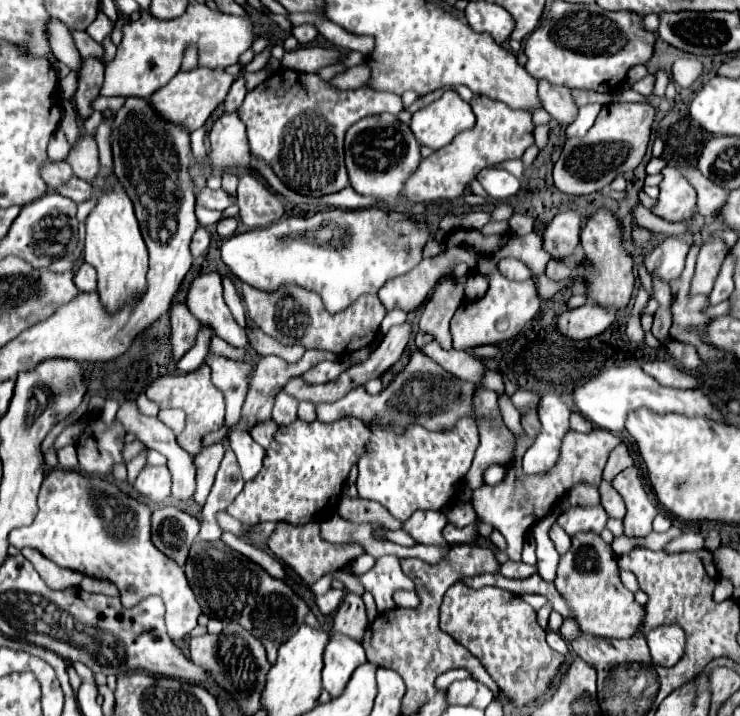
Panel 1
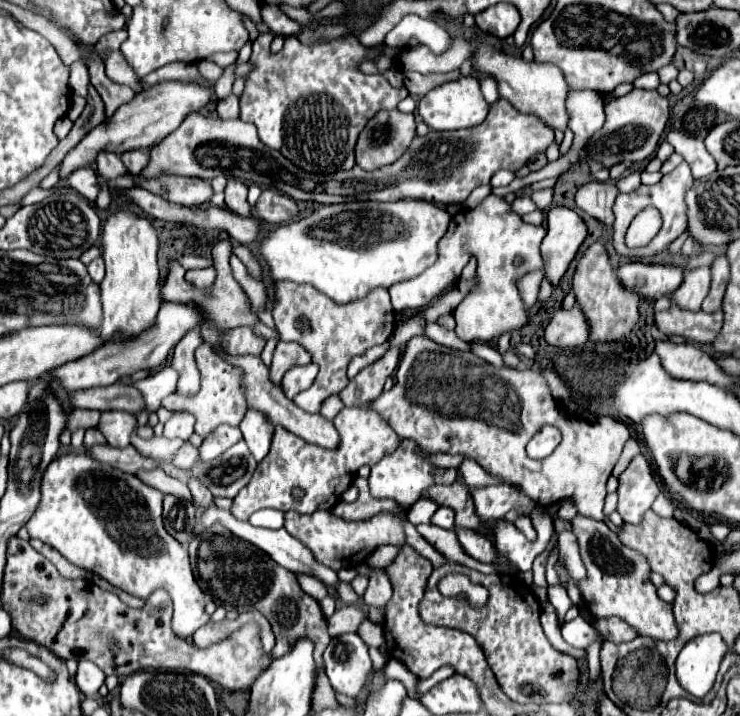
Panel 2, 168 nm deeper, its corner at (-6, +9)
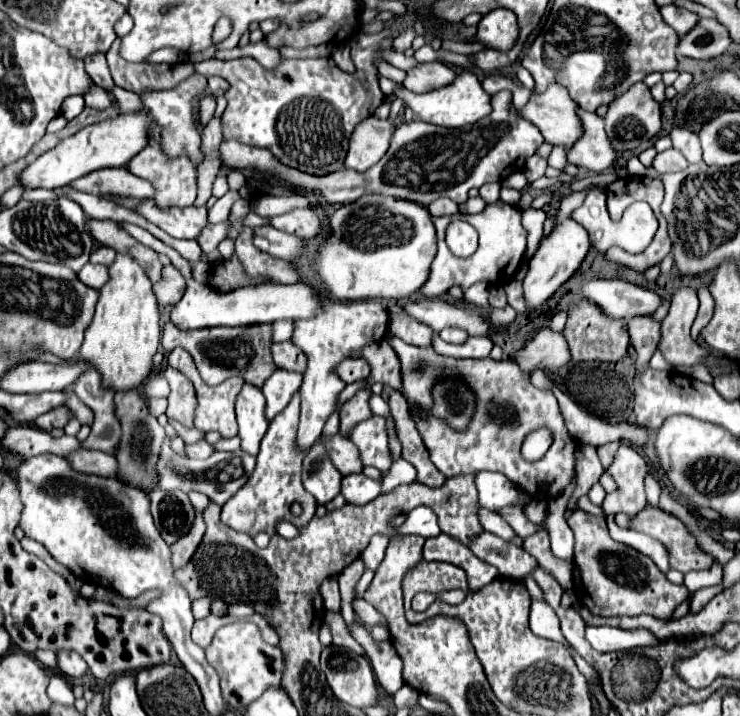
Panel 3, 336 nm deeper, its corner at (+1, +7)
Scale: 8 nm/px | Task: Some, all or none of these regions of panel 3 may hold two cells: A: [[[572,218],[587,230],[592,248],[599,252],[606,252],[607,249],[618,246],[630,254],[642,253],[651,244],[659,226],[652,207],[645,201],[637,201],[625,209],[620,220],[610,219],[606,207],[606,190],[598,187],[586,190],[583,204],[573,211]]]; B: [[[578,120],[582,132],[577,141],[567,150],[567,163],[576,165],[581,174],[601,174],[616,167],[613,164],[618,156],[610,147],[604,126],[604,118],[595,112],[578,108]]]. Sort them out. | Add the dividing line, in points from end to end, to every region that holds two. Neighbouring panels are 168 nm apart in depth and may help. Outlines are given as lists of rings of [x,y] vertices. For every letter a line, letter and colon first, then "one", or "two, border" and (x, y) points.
A: one
B: one

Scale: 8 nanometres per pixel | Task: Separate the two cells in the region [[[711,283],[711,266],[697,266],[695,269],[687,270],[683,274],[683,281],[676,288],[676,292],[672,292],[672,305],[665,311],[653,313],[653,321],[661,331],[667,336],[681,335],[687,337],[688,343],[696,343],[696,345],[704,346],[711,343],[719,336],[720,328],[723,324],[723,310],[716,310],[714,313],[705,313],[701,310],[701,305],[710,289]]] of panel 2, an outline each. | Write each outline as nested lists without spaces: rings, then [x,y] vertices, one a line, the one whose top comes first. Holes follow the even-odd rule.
[[[697,266],[683,274],[683,281],[672,292],[672,304],[686,311],[701,311],[701,305],[710,289],[711,266]]]
[[[672,304],[669,309],[653,314],[652,320],[658,331],[667,336],[685,336],[688,343],[700,346],[704,346],[702,343],[710,346],[719,336],[723,324],[723,310],[714,313],[705,313],[703,310],[693,312]]]

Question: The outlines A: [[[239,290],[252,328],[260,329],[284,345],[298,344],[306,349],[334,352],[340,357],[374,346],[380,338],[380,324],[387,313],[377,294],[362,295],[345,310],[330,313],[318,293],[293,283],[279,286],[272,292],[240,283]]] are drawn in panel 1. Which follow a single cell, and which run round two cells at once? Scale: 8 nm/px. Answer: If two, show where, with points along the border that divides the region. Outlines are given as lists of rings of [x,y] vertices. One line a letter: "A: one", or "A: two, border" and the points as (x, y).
A: one

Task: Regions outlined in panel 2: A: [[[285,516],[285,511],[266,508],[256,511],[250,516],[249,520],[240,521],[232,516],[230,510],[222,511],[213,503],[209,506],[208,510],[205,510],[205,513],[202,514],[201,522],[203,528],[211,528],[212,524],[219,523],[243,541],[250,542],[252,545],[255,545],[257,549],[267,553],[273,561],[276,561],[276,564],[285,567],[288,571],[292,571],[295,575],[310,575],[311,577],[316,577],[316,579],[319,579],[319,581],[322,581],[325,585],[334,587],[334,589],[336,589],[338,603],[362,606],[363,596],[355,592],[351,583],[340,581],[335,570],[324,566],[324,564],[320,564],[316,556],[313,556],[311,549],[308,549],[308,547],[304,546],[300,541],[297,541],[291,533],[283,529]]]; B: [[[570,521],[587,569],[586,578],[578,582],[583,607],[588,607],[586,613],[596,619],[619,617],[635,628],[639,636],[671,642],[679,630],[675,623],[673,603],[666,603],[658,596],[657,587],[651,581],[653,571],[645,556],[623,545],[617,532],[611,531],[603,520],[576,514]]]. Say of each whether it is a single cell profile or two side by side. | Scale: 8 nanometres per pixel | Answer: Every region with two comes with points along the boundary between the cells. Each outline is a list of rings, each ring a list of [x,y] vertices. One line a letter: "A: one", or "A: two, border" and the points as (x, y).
A: two, border (248, 521), (258, 526), (274, 529), (282, 528)
B: one

